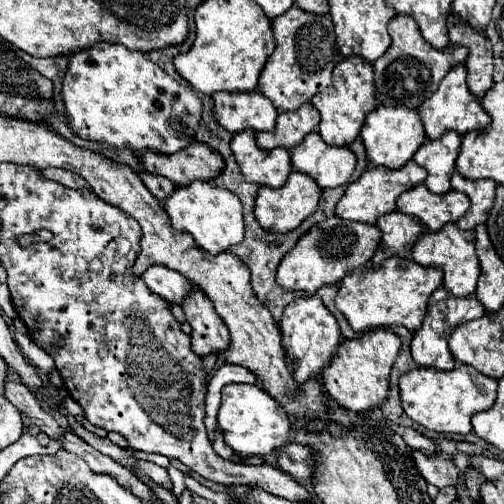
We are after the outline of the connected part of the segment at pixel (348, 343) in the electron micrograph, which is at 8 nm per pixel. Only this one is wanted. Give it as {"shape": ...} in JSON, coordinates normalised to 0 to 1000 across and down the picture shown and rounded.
{"shape":[[[742,655],[702,675],[679,675],[655,726],[643,730],[643,770],[679,810],[702,821],[722,821],[754,810],[774,778],[774,734],[794,698],[794,671],[774,655]]]}

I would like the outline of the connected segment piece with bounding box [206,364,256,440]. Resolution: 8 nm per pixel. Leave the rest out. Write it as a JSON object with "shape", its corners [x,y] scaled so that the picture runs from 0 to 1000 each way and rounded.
{"shape":[[[440,722],[421,742],[421,754],[413,762],[413,782],[409,782],[409,853],[417,861],[417,873],[425,873],[425,849],[433,841],[429,825],[433,825],[433,806],[437,806],[437,778],[448,762],[464,762],[464,758],[508,762],[508,750],[496,734],[468,722]]]}

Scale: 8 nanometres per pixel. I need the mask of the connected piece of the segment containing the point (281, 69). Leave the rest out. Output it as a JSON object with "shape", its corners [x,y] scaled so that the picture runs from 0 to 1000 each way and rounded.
{"shape":[[[579,12],[556,36],[540,40],[540,63],[548,99],[520,139],[512,179],[540,198],[552,222],[587,218],[615,202],[627,183],[639,183],[647,171],[655,171],[659,135],[679,119],[679,107],[667,91],[663,48],[655,32],[627,32]]]}

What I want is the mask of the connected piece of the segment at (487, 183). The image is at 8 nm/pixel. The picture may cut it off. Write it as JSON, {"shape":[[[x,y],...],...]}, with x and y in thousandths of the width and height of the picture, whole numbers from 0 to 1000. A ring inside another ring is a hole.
{"shape":[[[905,341],[897,349],[897,373],[921,381],[933,393],[933,413],[905,448],[913,456],[940,456],[948,444],[960,444],[980,405],[984,361],[980,357],[929,357]]]}

